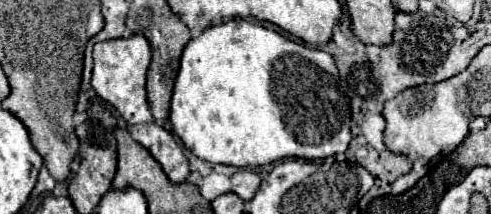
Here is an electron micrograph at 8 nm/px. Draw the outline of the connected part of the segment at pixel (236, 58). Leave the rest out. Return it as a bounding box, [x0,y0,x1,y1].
[170,18,350,168]

